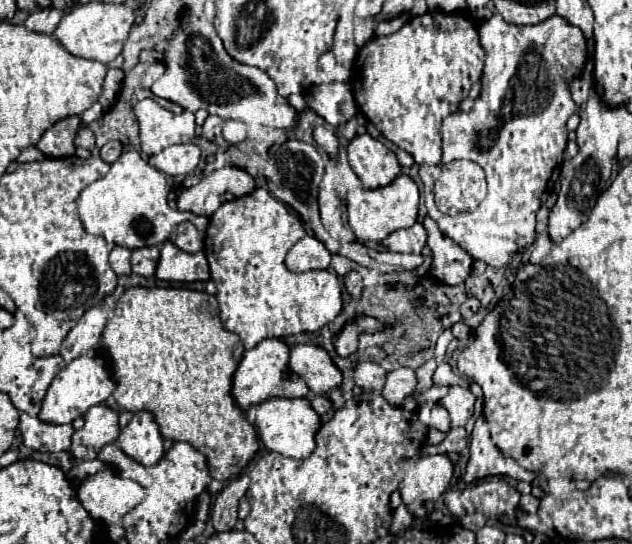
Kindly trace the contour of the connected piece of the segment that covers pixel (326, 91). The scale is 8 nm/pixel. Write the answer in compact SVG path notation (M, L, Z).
M325 82L307 92L307 106L331 126L343 126L357 114L353 92L345 82Z

